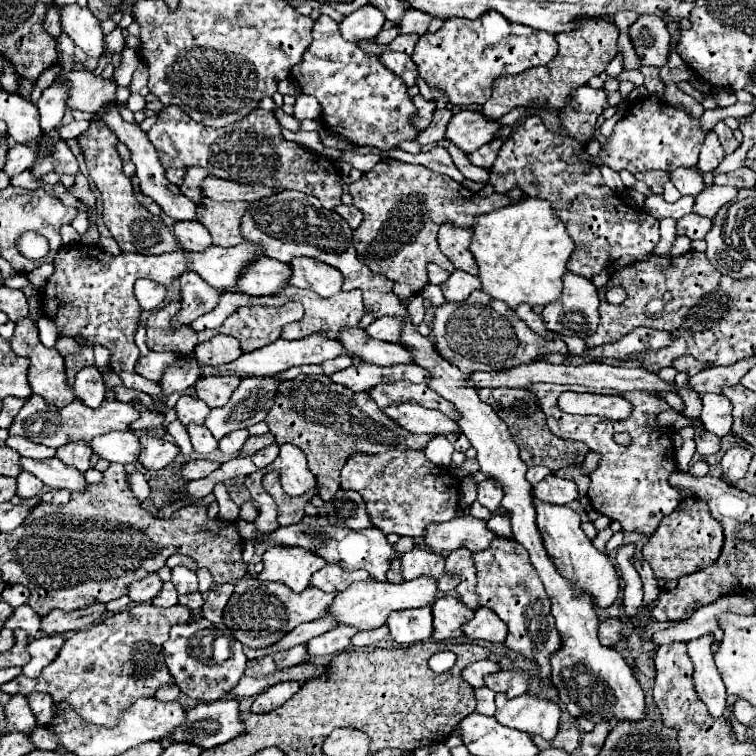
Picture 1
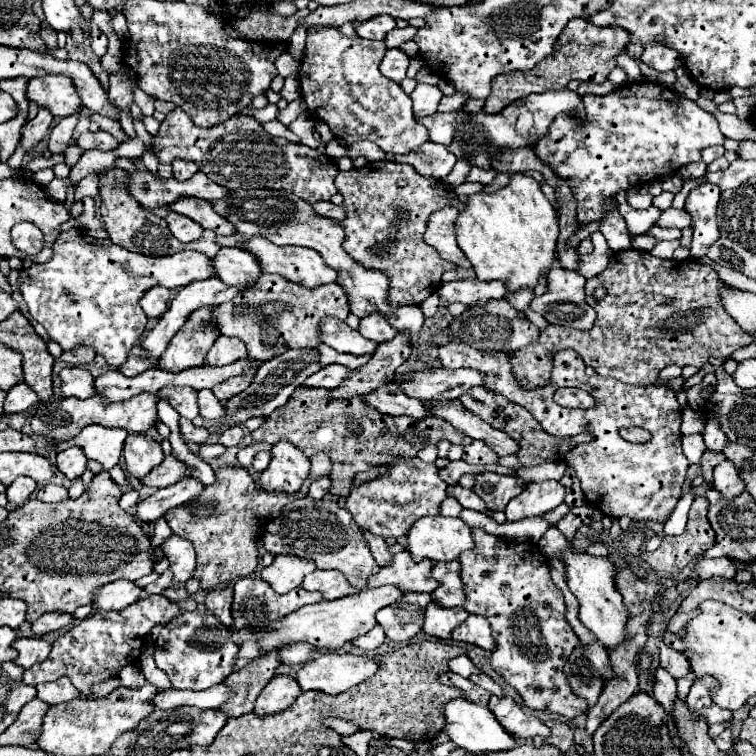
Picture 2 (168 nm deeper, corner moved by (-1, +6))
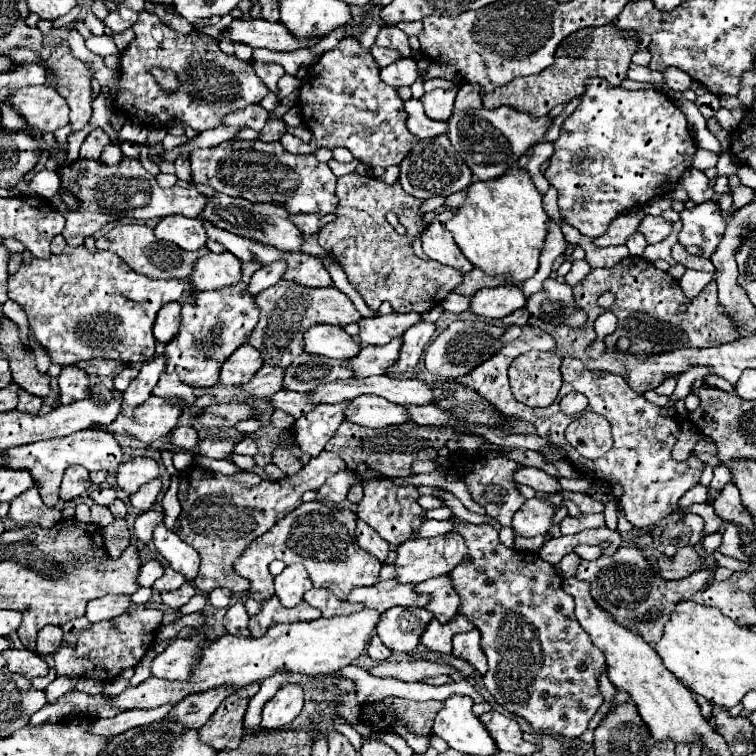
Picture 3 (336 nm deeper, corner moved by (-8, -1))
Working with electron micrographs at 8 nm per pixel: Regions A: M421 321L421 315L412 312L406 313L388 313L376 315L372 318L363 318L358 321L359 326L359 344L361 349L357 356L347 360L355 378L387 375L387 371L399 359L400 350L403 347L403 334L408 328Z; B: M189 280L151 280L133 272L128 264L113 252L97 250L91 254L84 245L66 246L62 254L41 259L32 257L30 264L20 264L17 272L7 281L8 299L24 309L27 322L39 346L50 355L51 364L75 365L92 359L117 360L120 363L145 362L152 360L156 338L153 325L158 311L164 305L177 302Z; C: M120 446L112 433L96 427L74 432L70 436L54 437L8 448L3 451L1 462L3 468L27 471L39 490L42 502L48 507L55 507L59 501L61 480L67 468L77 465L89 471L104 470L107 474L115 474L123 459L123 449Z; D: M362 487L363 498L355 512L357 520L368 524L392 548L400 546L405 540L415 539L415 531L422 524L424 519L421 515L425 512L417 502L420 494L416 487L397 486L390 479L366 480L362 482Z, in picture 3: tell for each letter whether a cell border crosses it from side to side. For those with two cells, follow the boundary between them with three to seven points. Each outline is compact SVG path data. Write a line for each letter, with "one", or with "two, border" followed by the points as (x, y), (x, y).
A: two, border (401, 335), (393, 337), (387, 343), (370, 344), (361, 347)
B: one
C: one
D: one

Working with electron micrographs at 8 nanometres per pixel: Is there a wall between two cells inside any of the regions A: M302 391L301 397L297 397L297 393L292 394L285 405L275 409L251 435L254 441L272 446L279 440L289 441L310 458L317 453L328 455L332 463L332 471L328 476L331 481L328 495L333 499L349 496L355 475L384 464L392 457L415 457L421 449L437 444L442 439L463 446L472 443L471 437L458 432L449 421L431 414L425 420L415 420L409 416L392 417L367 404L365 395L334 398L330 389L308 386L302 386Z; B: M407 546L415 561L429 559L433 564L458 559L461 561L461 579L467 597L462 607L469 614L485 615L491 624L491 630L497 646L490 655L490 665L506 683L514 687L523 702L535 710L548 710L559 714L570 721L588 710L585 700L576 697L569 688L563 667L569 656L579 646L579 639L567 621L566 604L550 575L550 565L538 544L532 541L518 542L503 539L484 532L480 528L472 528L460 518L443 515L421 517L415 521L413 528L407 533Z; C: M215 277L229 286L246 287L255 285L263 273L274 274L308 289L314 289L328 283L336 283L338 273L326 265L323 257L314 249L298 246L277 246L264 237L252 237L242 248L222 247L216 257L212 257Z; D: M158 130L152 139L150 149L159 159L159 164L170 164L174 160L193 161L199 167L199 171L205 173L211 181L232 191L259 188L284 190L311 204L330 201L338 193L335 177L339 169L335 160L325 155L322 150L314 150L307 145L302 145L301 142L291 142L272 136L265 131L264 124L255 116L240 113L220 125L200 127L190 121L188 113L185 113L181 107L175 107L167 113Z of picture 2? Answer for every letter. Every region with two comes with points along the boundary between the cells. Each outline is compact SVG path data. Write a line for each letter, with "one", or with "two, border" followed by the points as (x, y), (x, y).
A: one
B: two, border (472, 528), (474, 544), (459, 557)
C: two, border (242, 248), (248, 250), (256, 257), (264, 271)
D: one

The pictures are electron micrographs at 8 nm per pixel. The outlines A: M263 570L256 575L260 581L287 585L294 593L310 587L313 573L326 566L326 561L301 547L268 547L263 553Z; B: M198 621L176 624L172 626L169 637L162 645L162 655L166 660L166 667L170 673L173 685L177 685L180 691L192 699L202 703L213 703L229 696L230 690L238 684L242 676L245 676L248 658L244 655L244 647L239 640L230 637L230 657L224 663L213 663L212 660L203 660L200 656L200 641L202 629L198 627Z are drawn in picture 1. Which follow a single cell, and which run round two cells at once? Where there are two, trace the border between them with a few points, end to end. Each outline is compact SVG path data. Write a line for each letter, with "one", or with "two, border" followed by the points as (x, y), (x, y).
A: one
B: one

